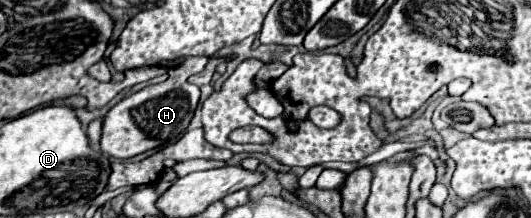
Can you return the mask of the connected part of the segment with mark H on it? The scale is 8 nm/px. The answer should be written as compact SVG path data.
M189 58L185 64L177 68L169 68L169 78L161 84L147 86L129 98L115 104L105 120L103 120L103 134L101 134L101 150L107 156L127 160L137 154L143 154L153 148L161 148L167 144L173 144L181 138L181 134L187 130L193 112L199 102L199 88L195 84L189 84L187 78L191 74L197 74L205 68L207 58Z

